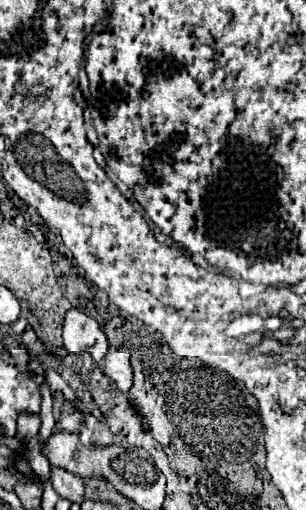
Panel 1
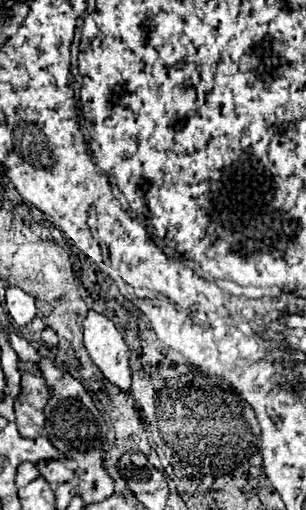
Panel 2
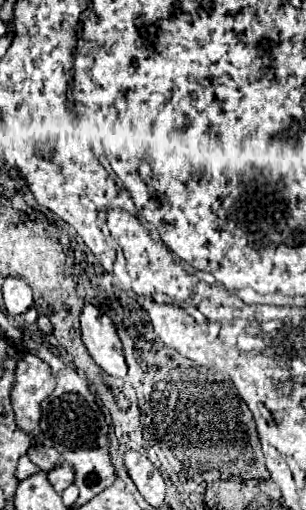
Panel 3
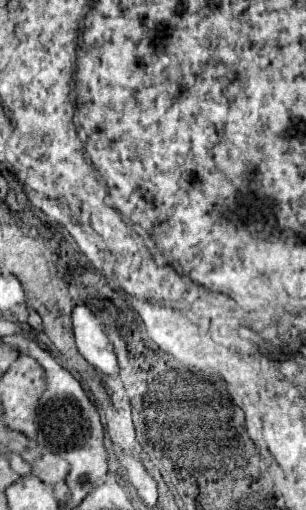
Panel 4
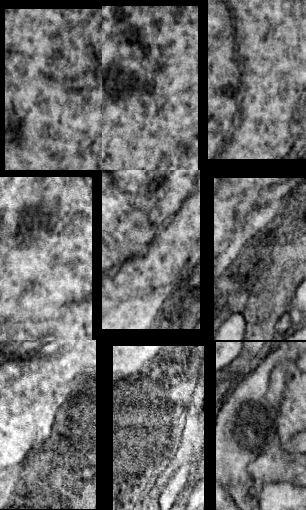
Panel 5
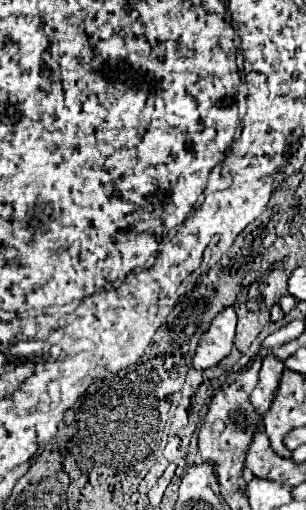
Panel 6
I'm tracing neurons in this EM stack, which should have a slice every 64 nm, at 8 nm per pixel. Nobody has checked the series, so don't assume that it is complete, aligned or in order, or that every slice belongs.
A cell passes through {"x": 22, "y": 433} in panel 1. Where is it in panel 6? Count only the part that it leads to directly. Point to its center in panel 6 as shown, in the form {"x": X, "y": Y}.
{"x": 296, "y": 403}

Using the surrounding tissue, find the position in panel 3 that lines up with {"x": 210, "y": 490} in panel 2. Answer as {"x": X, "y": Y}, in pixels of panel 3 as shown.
{"x": 207, "y": 485}

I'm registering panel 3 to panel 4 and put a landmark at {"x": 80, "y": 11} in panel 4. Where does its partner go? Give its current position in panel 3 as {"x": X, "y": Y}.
{"x": 73, "y": 11}

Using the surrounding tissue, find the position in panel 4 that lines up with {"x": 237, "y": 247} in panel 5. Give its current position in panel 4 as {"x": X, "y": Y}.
{"x": 78, "y": 240}

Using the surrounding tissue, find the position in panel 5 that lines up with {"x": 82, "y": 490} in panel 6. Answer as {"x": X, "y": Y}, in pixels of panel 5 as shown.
{"x": 75, "y": 489}

